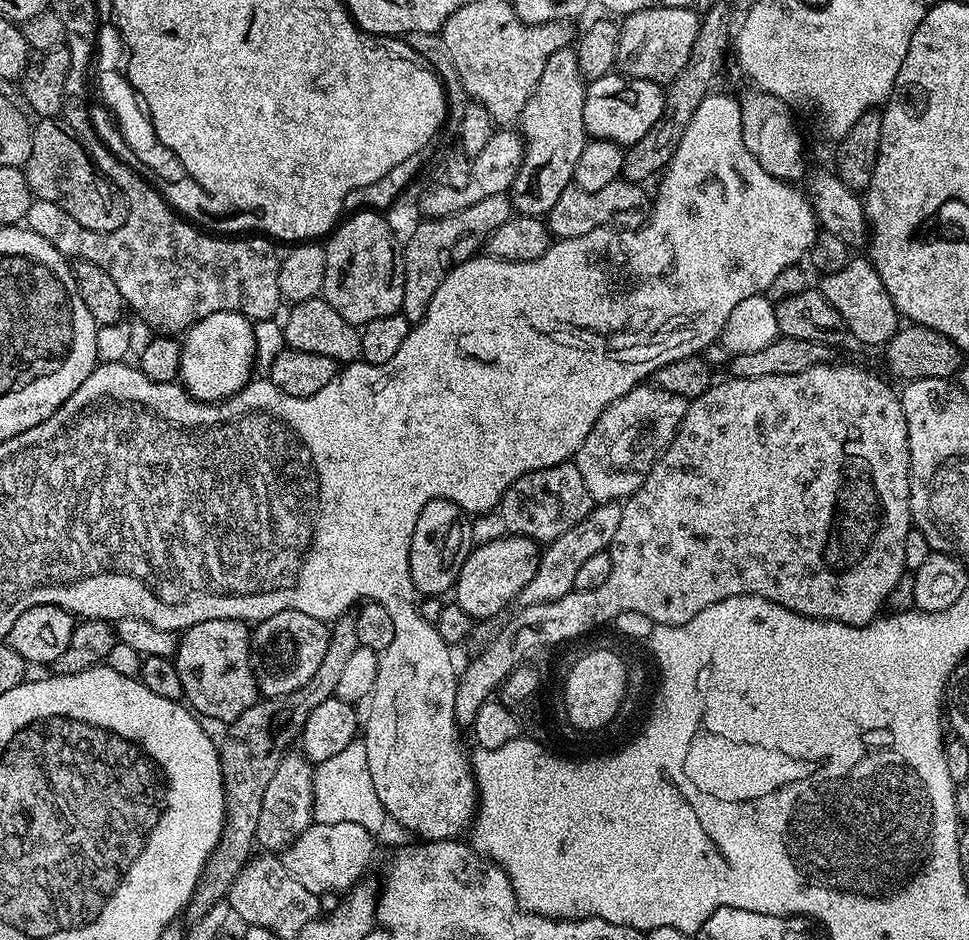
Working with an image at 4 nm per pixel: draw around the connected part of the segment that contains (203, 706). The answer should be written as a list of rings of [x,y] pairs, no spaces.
[[[214,618],[183,629],[174,663],[187,707],[205,721],[221,720],[221,725],[227,726],[242,710],[250,710],[257,702],[256,675],[252,673],[252,634],[245,621]]]

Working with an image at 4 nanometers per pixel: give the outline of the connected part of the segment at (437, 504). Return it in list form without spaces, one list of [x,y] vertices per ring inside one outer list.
[[[432,500],[418,514],[418,526],[414,526],[414,538],[410,542],[410,578],[421,597],[443,597],[456,587],[456,579],[462,570],[462,562],[472,552],[472,520],[449,500]]]

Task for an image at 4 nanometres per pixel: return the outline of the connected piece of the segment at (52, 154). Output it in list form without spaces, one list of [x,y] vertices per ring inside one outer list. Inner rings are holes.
[[[40,118],[35,121],[32,129],[32,145],[26,175],[33,197],[54,202],[54,206],[62,206],[62,210],[66,210],[66,214],[70,214],[74,222],[86,226],[86,230],[118,230],[126,215],[124,197],[112,187],[111,180],[101,176],[93,157],[86,154],[86,150],[67,127],[56,123],[52,118]],[[64,162],[70,162],[70,166],[62,166]]]

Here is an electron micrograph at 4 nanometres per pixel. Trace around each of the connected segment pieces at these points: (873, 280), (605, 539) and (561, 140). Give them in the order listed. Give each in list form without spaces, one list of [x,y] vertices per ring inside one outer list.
[[[849,259],[842,270],[830,272],[819,277],[818,291],[824,295],[826,302],[842,314],[842,322],[848,327],[848,336],[860,344],[877,344],[883,346],[902,326],[902,317],[890,294],[886,294],[886,286],[882,286],[882,278],[878,278],[876,268],[871,259]]]
[[[597,503],[585,520],[578,522],[576,526],[571,526],[570,530],[566,530],[541,551],[538,570],[534,578],[530,578],[528,585],[521,590],[518,597],[519,603],[525,605],[554,602],[573,591],[574,578],[578,570],[591,556],[605,551],[611,545],[614,534],[618,530],[618,522],[622,522],[622,507],[619,503]]]
[[[569,46],[550,54],[546,67],[542,70],[542,78],[538,78],[538,86],[534,86],[518,121],[518,131],[524,141],[524,160],[512,183],[510,199],[513,209],[519,215],[543,217],[554,206],[554,202],[558,202],[562,190],[572,184],[574,166],[590,139],[582,118],[585,87],[584,75],[578,70],[575,47]]]

